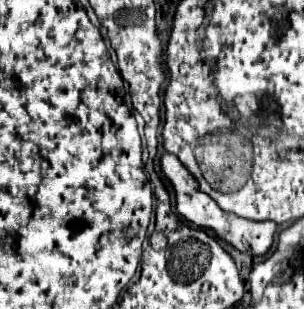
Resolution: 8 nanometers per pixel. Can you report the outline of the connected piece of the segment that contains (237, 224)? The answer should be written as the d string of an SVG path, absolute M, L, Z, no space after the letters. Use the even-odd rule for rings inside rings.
M164 153L160 159L160 167L162 167L164 177L172 183L172 187L176 191L176 209L188 223L192 223L196 227L212 229L218 239L226 241L228 245L232 245L234 249L238 249L242 253L248 253L248 255L266 255L268 253L268 249L274 243L274 235L278 231L278 225L274 221L248 221L248 219L222 211L206 193L200 193L196 189L194 177L188 173L188 169L180 163L180 159L176 155Z

